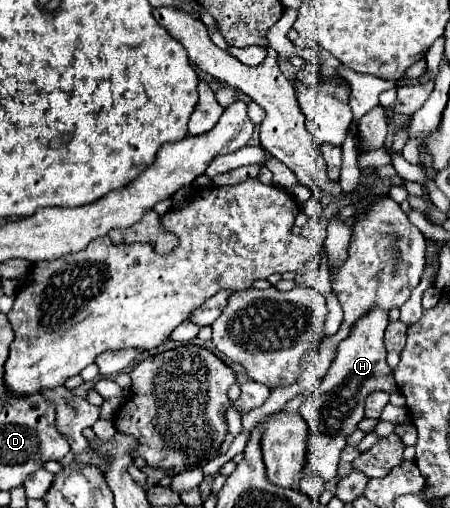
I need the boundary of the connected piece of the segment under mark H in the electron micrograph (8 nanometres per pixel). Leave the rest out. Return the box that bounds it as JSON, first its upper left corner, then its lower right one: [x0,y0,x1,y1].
[300,310,396,484]

